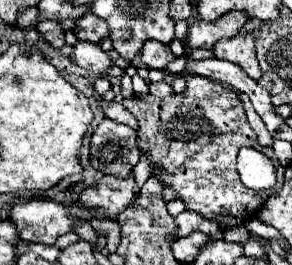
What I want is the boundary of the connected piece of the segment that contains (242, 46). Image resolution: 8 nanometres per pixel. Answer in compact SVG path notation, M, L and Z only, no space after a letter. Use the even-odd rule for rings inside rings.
M250 34L216 42L214 56L220 60L228 60L228 62L238 64L252 80L258 80L262 76L260 66L258 66L258 58L256 58L254 38Z

